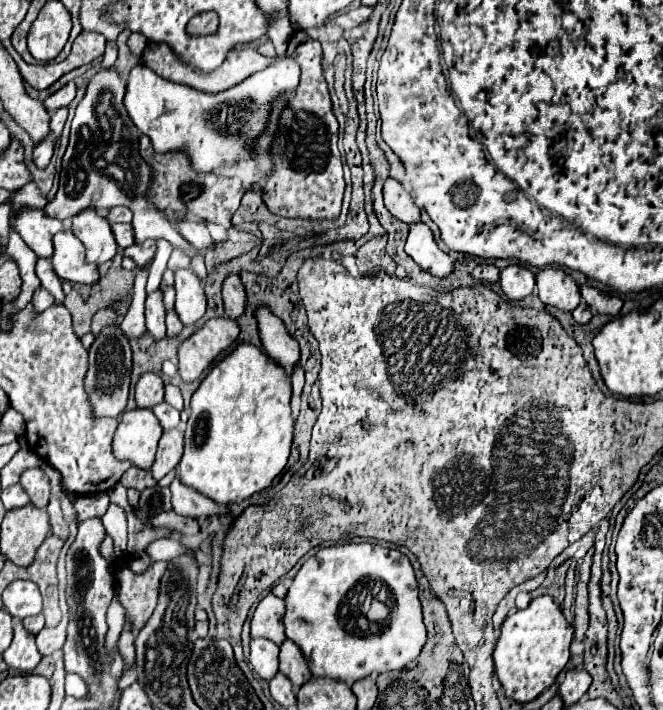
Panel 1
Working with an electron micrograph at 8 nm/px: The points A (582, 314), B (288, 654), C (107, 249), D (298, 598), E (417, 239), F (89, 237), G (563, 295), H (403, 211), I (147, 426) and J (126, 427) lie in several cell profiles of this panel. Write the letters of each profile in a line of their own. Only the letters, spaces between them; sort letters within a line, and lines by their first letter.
A
B
C F
D
E
G
H
I J

